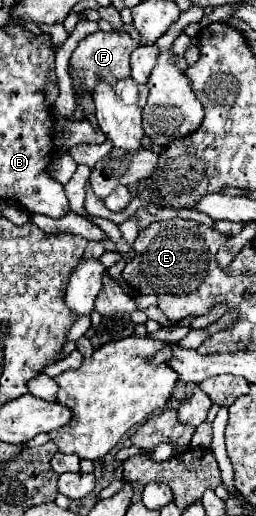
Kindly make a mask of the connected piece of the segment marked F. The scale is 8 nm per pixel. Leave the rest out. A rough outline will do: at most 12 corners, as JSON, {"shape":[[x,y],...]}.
{"shape":[[128,33],[86,35],[70,57],[82,93],[130,77]]}

